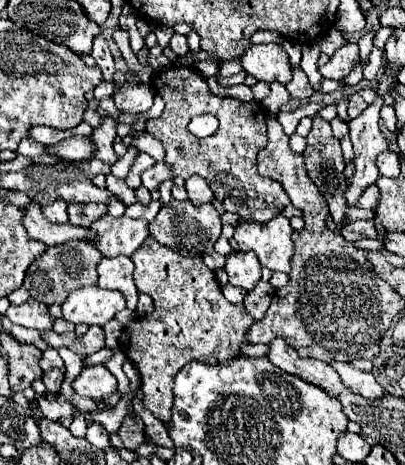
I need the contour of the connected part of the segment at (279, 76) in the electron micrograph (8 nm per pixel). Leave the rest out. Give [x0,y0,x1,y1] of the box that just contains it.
[241,44,293,84]

